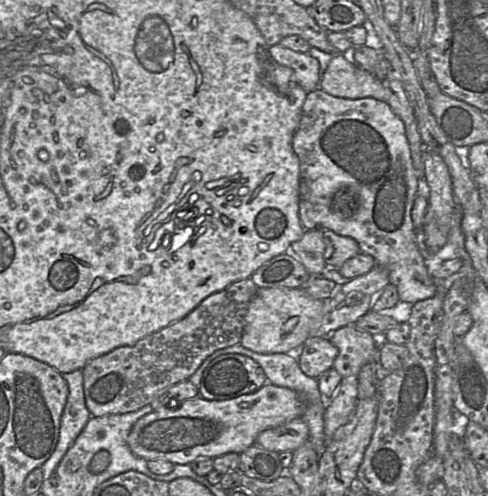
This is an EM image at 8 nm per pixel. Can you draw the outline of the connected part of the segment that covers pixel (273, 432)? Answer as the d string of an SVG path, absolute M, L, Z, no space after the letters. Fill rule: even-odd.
M295 418L281 426L259 433L255 445L276 453L293 452L309 440L309 429L304 420Z

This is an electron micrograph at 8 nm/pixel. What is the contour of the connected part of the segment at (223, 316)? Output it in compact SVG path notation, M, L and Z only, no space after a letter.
M249 277L233 282L225 289L205 298L187 317L158 332L150 334L134 345L121 346L92 359L82 369L85 403L94 417L134 412L150 405L154 397L169 386L188 380L202 362L216 350L240 344L245 316L258 287Z

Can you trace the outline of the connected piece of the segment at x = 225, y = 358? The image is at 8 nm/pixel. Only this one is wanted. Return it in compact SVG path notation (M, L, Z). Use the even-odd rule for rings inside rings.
M225 354L215 358L205 369L199 395L207 400L228 400L252 393L266 383L263 369L253 359Z

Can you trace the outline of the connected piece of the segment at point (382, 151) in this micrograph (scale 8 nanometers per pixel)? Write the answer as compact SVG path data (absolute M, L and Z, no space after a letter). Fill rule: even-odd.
M321 88L314 89L307 94L302 106L302 117L293 136L292 148L299 158L299 220L304 229L331 230L338 235L354 239L358 243L360 253L372 256L376 265L383 266L388 270L389 283L396 286L401 302L413 305L416 302L433 297L436 293L435 279L428 274L424 265L424 258L417 245L417 236L411 218L411 211L418 190L419 176L413 167L404 124L388 103L370 97L357 99L335 97Z

